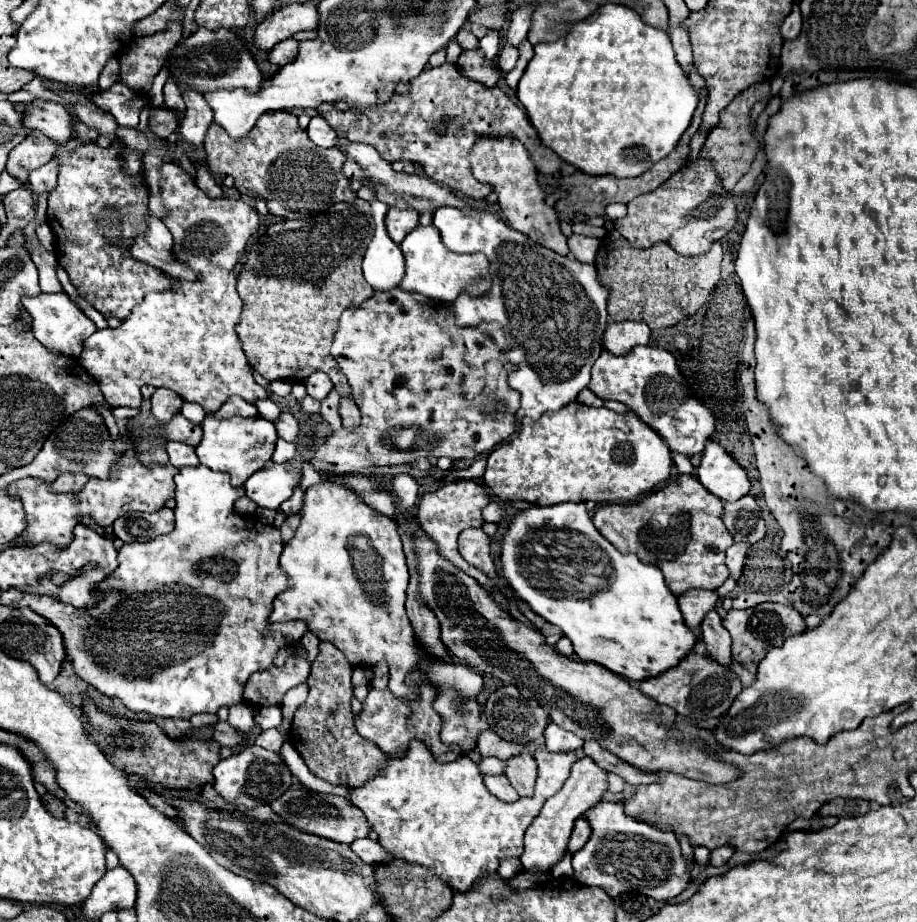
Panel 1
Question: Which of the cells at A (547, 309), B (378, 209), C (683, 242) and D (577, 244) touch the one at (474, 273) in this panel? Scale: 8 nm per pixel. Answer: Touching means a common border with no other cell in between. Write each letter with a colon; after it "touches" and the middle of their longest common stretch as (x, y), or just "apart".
A: touches (467, 253)
B: touches (404, 265)
C: apart
D: apart

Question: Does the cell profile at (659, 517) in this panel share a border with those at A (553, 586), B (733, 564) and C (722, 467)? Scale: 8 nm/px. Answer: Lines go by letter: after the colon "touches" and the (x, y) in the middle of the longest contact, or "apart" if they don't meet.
A: touches (634, 555)
B: touches (725, 560)
C: touches (708, 490)

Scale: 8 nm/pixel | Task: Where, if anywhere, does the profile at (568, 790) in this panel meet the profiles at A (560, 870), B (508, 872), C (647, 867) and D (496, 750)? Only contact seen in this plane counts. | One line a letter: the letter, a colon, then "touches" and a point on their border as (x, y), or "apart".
A: touches (557, 863)
B: touches (522, 863)
C: touches (593, 806)
D: apart

